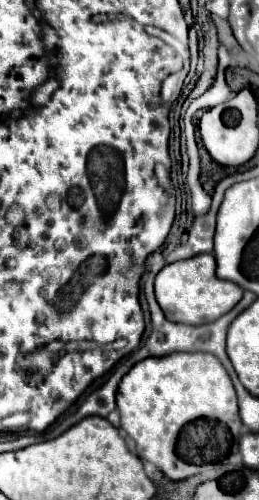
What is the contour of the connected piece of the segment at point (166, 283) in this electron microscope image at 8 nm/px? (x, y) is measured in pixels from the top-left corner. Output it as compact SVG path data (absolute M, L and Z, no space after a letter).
M196 255L192 259L166 265L156 275L154 289L156 289L156 301L162 307L168 321L186 323L186 325L212 323L224 313L228 313L242 299L242 289L238 285L216 277L214 255Z

